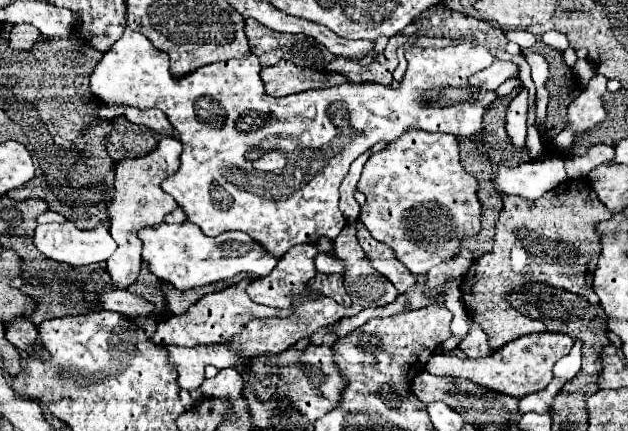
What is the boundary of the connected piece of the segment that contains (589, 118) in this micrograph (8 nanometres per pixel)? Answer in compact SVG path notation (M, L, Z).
M596 75L588 83L588 87L580 93L580 97L570 103L568 127L556 135L554 139L556 149L570 153L574 137L588 131L594 123L600 123L606 119L606 111L602 107L602 95L606 93L606 81L608 79L604 75Z

